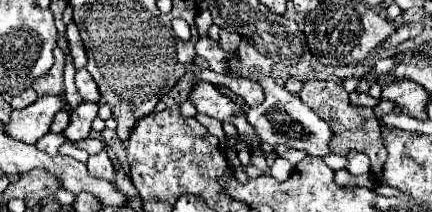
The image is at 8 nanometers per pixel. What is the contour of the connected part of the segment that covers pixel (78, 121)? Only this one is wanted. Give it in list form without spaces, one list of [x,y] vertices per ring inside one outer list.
[[[80,103],[78,109],[70,113],[70,125],[64,129],[64,137],[68,141],[86,139],[90,133],[90,125],[92,125],[96,115],[98,115],[96,103]]]

